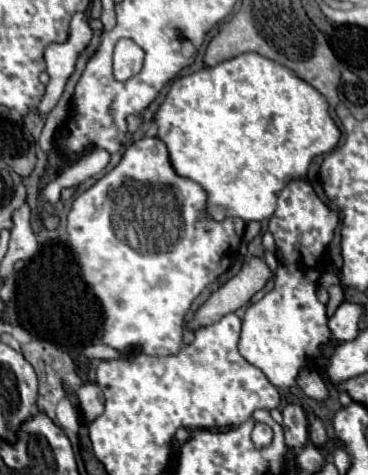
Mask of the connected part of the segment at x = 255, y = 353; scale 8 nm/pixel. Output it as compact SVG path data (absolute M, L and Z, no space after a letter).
M307 179L291 181L279 193L277 209L267 225L281 255L275 287L261 301L247 307L239 339L239 353L261 369L273 387L297 385L299 369L315 361L319 345L331 339L325 305L315 295L321 275L315 265L333 239L337 223L339 215L315 195Z

